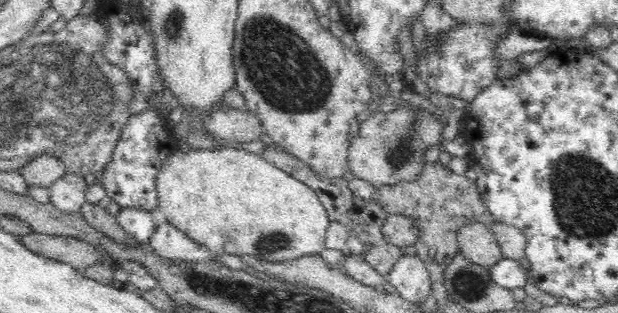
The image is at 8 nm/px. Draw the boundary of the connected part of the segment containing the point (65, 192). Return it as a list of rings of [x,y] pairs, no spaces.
[[[69,171],[58,178],[49,189],[50,201],[58,210],[70,214],[80,213],[80,208],[87,202],[87,184],[85,177]]]

